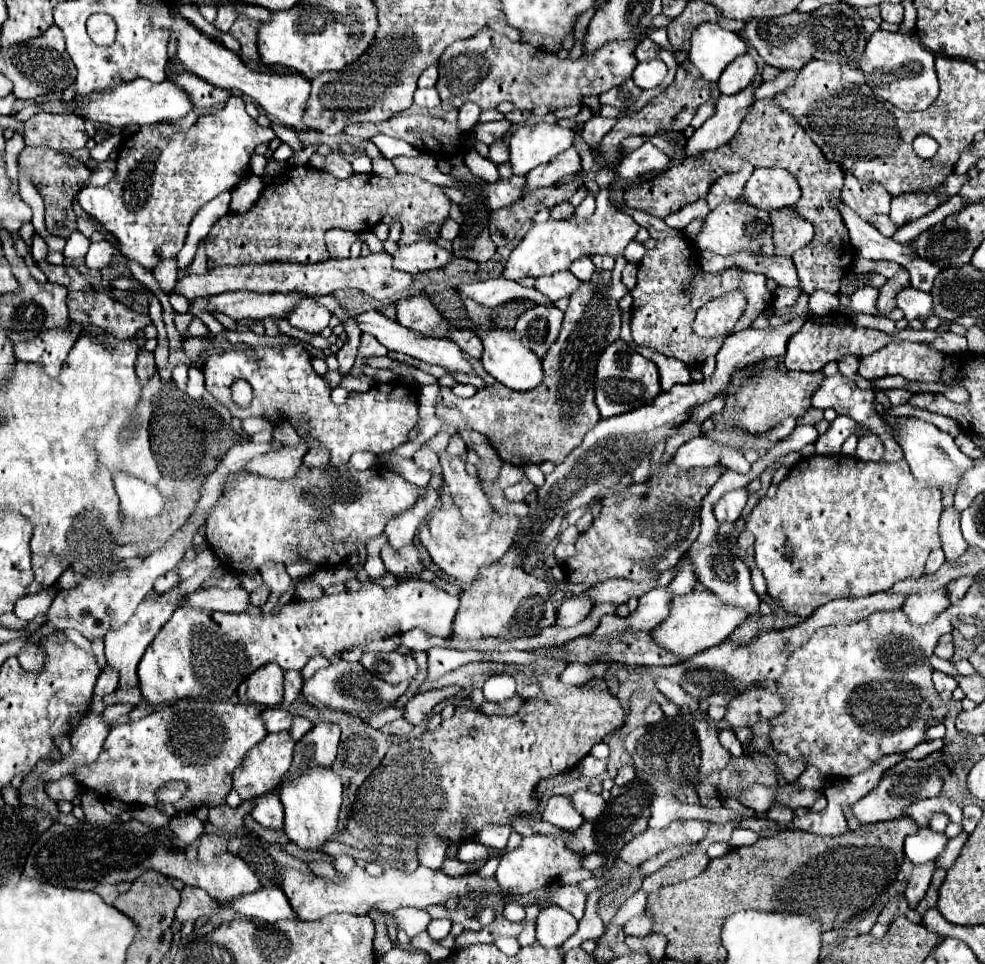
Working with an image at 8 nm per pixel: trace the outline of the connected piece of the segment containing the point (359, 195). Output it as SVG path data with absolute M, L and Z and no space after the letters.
M291 167L283 175L275 177L261 193L259 201L243 215L229 213L221 217L209 231L207 257L215 265L249 265L249 263L271 263L271 261L291 261L291 263L319 263L327 259L325 249L325 231L327 229L347 229L353 233L371 231L385 215L401 219L405 235L419 235L419 229L425 229L431 223L443 223L449 217L451 199L443 193L441 187L423 181L417 175L397 173L391 179L379 175L351 175L347 179L337 179L315 167Z

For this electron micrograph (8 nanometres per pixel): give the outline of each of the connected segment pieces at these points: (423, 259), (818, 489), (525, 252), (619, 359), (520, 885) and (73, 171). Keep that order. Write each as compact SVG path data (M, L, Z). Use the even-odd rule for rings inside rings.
M417 241L411 245L399 247L399 251L393 255L393 265L399 271L417 275L421 271L443 267L453 259L453 253L445 251L441 245L431 241Z
M843 453L813 455L801 459L789 471L775 497L759 501L747 517L747 529L755 535L755 563L763 571L769 597L789 615L807 619L833 599L873 595L907 577L923 577L929 553L941 547L941 511L941 491L919 487L905 459L897 463L865 463Z
M601 186L599 195L595 197L596 209L589 217L569 217L569 219L547 219L545 223L535 223L523 241L513 249L505 269L505 279L519 279L519 277L541 277L551 275L555 271L569 269L569 265L579 257L591 257L591 255L619 255L627 247L629 241L633 241L635 233L639 231L639 225L627 215L615 209L609 203L609 186Z
M623 339L613 341L599 357L597 373L595 373L595 401L601 417L603 419L615 417L653 403L653 399L661 393L659 381L661 381L659 371L653 361L647 361L645 357L641 357Z
M531 835L531 837L523 837L523 843L515 851L509 851L501 857L495 879L507 893L525 895L553 883L559 877L559 873L577 867L581 867L581 855L569 851L563 837Z
M29 145L19 153L19 165L23 165L27 169L27 175L31 177L33 185L37 187L37 191L41 193L41 197L45 201L47 231L51 235L59 235L59 237L67 239L71 235L71 231L77 229L75 213L73 213L73 199L75 199L77 191L89 181L91 171L81 161L77 161L75 157L71 157L67 153L57 153L47 147L29 147Z

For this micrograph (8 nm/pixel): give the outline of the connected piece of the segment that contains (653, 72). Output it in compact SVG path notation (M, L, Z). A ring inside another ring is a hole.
M651 59L651 61L641 61L635 71L633 71L633 81L641 89L651 89L657 87L667 75L667 65L661 59Z

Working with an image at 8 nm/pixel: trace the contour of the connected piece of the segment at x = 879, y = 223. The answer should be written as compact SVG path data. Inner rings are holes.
M875 215L873 219L871 219L871 223L883 233L883 235L887 235L887 237L891 237L897 229L895 229L895 225L891 223L891 219L887 217L887 215Z

